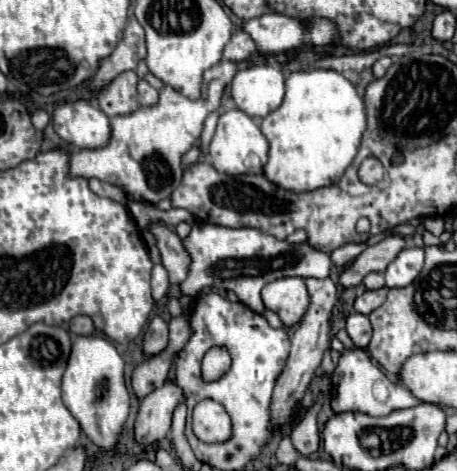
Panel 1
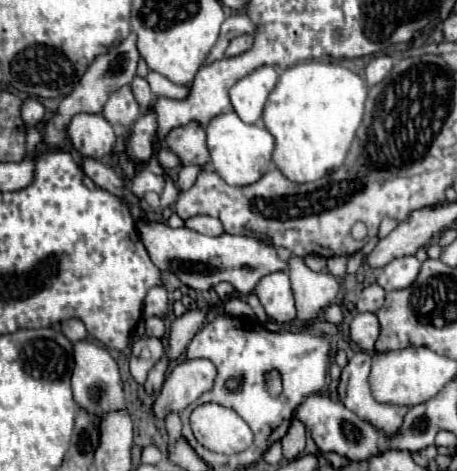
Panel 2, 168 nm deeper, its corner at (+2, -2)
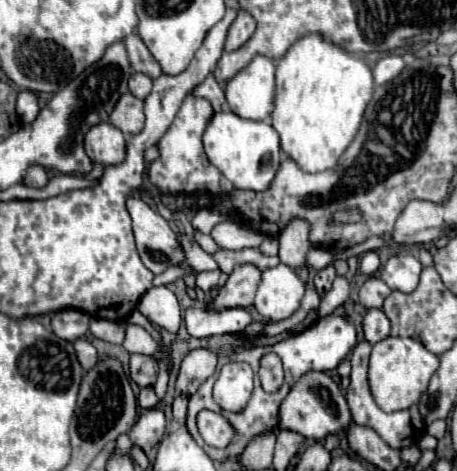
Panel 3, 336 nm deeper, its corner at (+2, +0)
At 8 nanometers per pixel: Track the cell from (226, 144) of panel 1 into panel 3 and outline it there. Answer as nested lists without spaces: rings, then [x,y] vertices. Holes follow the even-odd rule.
[[[232,111],[214,113],[204,131],[204,151],[210,163],[232,181],[236,189],[266,191],[280,167],[280,139],[274,127],[264,121],[242,119]]]

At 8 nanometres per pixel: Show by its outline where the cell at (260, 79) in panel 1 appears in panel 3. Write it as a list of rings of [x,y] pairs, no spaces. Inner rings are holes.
[[[256,55],[238,71],[238,75],[224,85],[230,111],[244,119],[266,119],[274,109],[274,71],[274,61],[264,55]]]

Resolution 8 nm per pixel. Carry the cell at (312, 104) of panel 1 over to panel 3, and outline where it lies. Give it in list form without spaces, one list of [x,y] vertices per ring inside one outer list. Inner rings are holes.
[[[318,33],[304,35],[286,51],[276,67],[272,127],[280,135],[282,151],[308,173],[336,167],[336,161],[358,133],[372,91],[372,71],[360,57],[350,55]]]

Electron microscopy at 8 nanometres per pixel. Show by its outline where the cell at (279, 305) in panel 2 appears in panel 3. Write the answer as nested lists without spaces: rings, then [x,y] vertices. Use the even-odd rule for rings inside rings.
[[[280,263],[262,273],[254,307],[262,319],[276,323],[290,317],[300,307],[302,297],[304,283],[288,265]]]

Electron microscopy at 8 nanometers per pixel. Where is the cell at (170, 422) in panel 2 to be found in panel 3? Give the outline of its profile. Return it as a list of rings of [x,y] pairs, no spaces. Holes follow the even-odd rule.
[[[178,393],[176,399],[174,399],[172,409],[174,409],[174,419],[176,419],[180,425],[182,425],[184,419],[186,419],[186,407],[188,407],[188,395]]]

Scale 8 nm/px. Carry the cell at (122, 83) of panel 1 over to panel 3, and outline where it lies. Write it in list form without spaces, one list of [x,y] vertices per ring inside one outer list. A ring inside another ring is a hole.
[[[124,93],[110,115],[110,123],[124,135],[140,133],[144,127],[144,101],[136,99],[130,93]]]

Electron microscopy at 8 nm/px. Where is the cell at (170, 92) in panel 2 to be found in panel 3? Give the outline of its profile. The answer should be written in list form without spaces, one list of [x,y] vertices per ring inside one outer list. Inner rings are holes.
[[[212,73],[204,79],[204,83],[202,83],[202,85],[198,85],[198,87],[194,89],[194,95],[198,95],[198,97],[204,97],[204,99],[212,101],[214,111],[220,111],[220,109],[222,109],[222,105],[224,105],[224,91],[222,91],[222,87],[218,85],[218,81],[214,79],[214,75],[212,75]]]

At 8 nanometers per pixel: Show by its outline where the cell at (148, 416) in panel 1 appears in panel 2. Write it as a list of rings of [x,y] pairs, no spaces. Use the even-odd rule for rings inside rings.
[[[194,359],[176,365],[154,399],[154,415],[164,419],[168,413],[184,411],[186,405],[194,403],[202,393],[212,389],[216,375],[218,371],[208,359]]]

